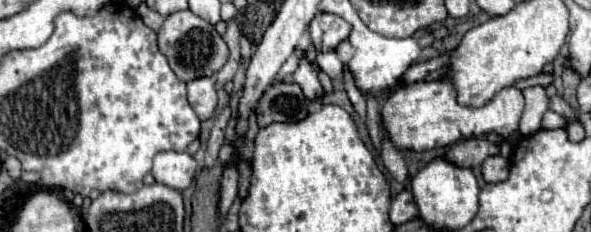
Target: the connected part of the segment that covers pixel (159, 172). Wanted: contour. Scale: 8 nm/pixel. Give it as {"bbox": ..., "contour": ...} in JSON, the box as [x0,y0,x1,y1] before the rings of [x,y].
{"bbox":[153,151,197,191],"contour":[[[163,151],[157,153],[153,159],[153,177],[157,183],[163,183],[167,187],[173,187],[177,191],[183,191],[191,185],[195,177],[197,161],[189,153],[179,151]]]}

